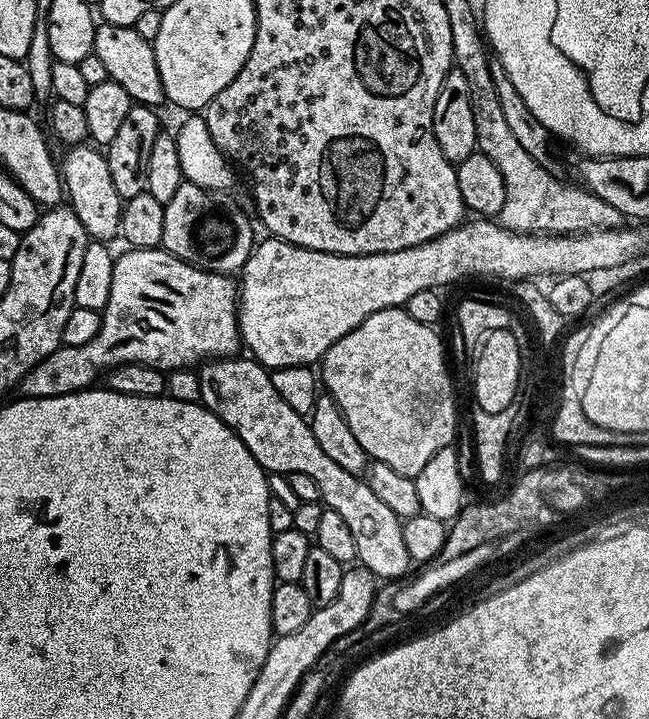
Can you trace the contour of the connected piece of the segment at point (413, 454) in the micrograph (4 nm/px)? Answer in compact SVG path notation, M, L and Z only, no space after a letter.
M403 307L387 308L370 314L350 334L338 338L330 350L326 350L318 372L327 395L338 402L354 438L362 442L362 450L375 462L386 462L398 474L415 477L438 454L449 447L456 436L456 396L452 393L452 380L448 377L448 364L444 361L444 344L439 331L422 326L410 318Z

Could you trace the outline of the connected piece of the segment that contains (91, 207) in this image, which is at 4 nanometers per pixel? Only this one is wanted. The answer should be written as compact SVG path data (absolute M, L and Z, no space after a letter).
M72 146L68 157L62 160L62 184L66 189L67 203L78 214L78 222L93 240L112 242L120 236L120 209L122 201L110 178L108 157L96 146Z

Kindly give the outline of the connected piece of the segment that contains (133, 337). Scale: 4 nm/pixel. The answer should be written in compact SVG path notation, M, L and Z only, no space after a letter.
M128 248L114 262L114 282L110 282L110 298L102 309L100 329L86 346L61 346L20 379L21 397L65 396L82 392L97 383L96 375L107 373L123 364L141 364L171 374L178 368L191 369L210 360L232 358L241 351L238 284L231 275L207 272L182 258L159 248Z

